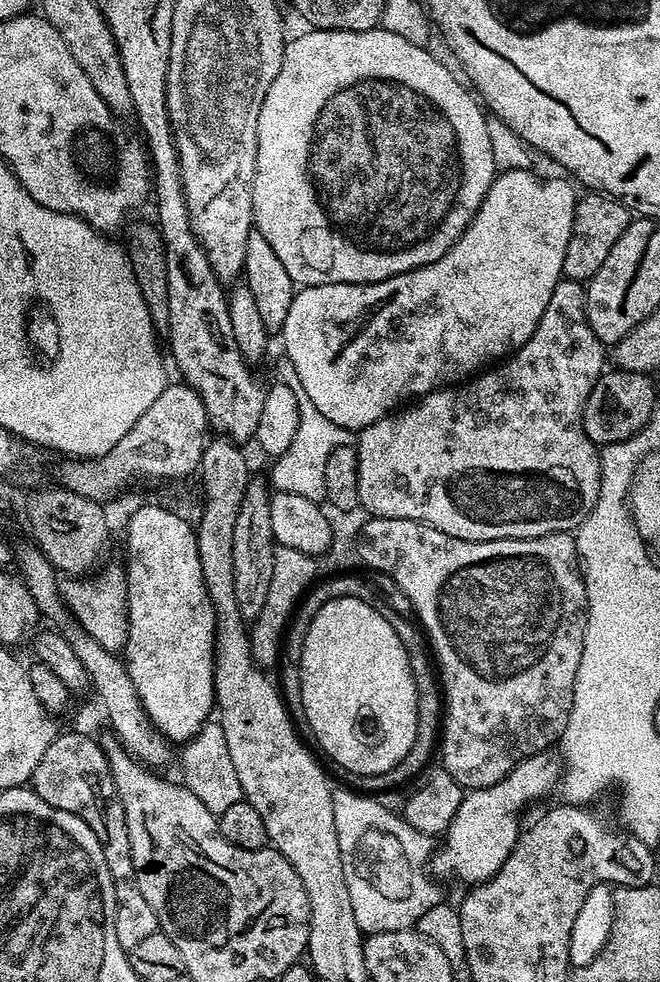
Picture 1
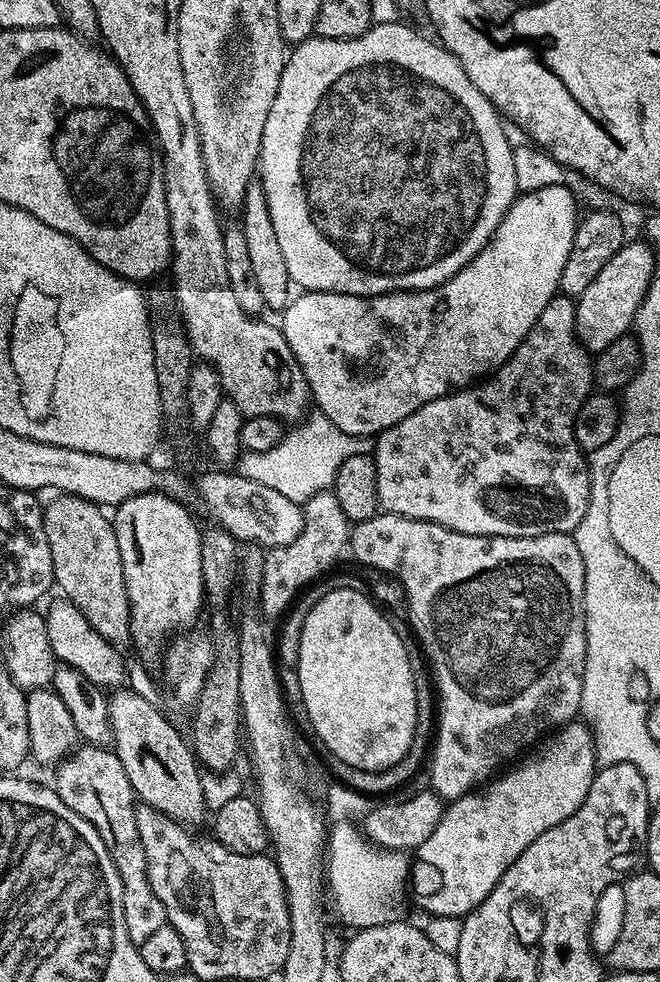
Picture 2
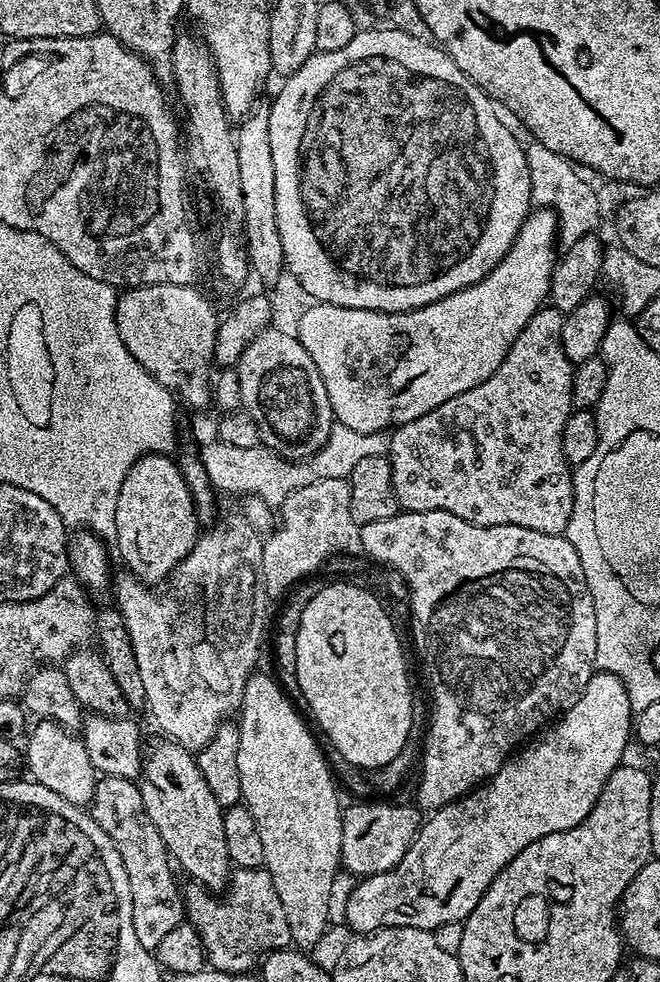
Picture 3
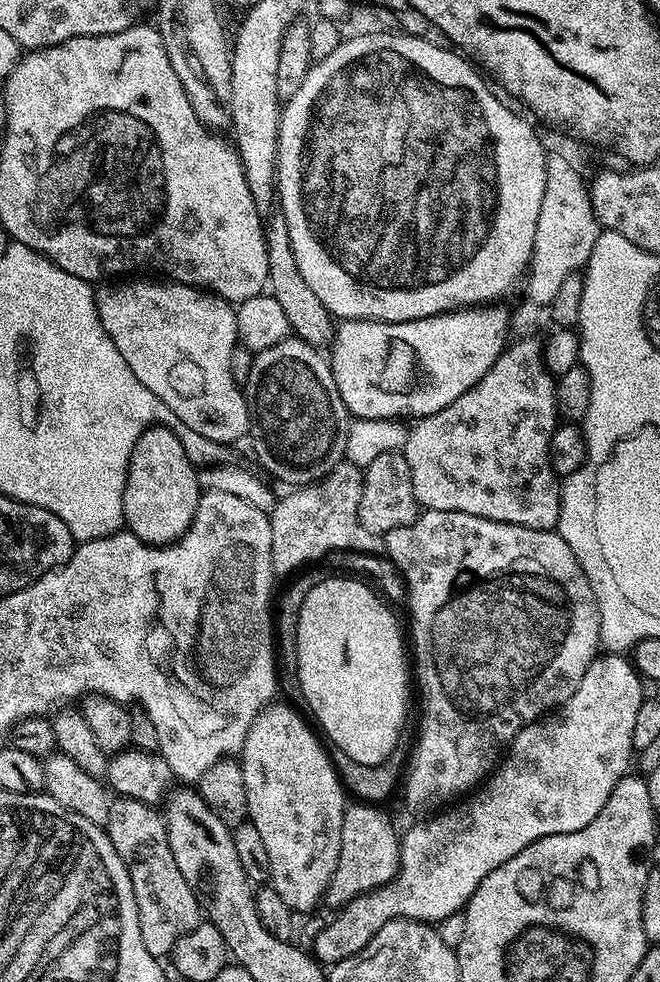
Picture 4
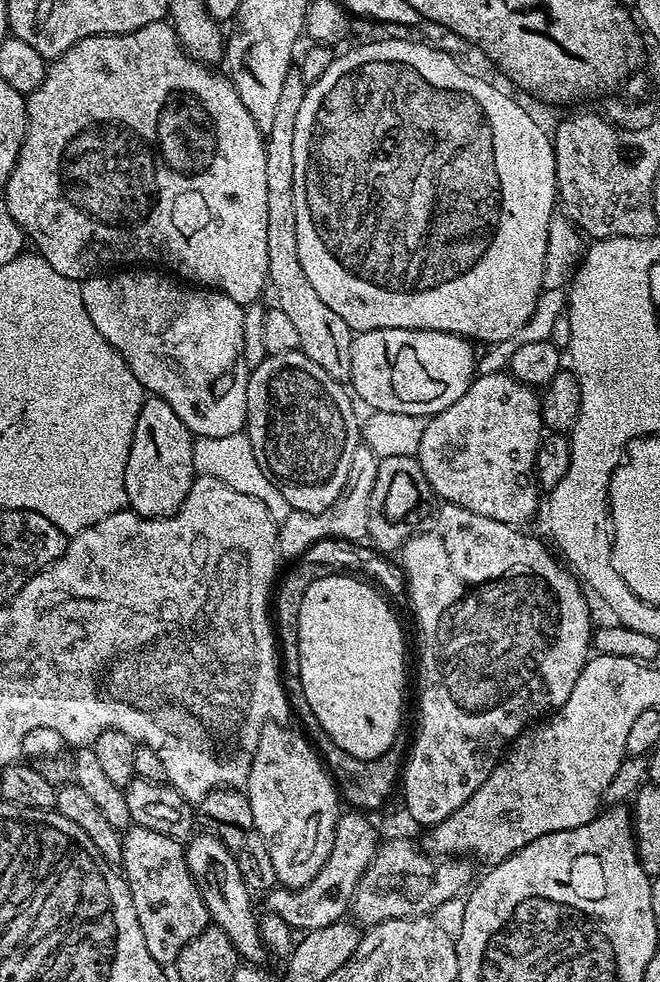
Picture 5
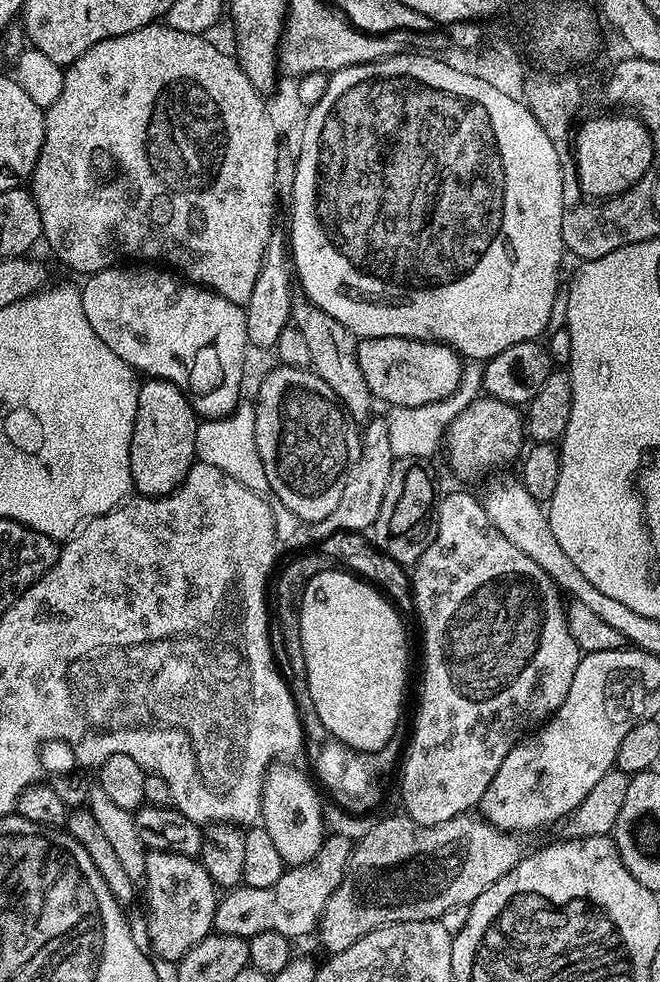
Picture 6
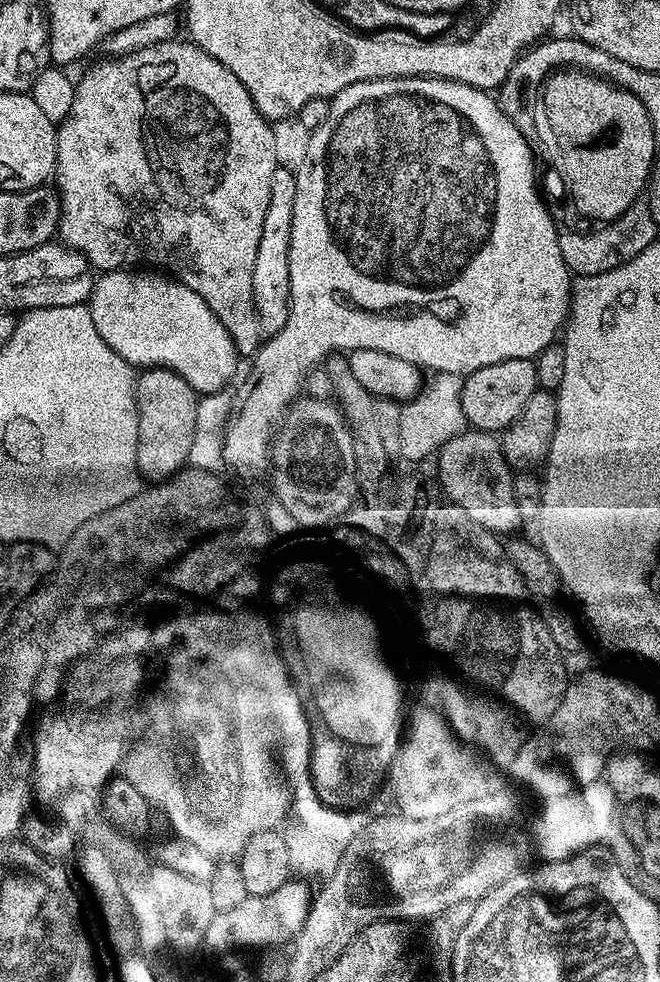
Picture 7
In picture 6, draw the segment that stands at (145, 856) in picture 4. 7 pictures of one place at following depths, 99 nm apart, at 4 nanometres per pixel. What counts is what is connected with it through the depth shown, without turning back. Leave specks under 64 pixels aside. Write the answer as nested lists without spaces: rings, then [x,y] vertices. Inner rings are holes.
[[[149,851],[147,855],[146,874],[142,881],[142,900],[144,896],[144,908],[148,911],[149,945],[147,944],[147,947],[153,953],[156,951],[161,956],[161,961],[175,962],[181,960],[186,950],[190,950],[190,946],[198,946],[202,938],[212,935],[214,931],[212,923],[218,903],[218,889],[216,883],[210,878],[210,874],[206,874],[204,865],[197,857],[153,851]]]

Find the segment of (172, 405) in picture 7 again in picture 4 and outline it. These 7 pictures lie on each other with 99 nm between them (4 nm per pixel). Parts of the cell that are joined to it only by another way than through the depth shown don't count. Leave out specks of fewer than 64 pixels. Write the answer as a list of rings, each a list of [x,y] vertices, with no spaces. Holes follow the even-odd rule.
[[[153,426],[138,438],[128,463],[128,477],[124,487],[124,522],[127,531],[133,532],[142,543],[149,546],[174,544],[181,540],[196,516],[202,489],[197,476],[197,465],[186,454],[181,437],[176,436],[168,426]]]

